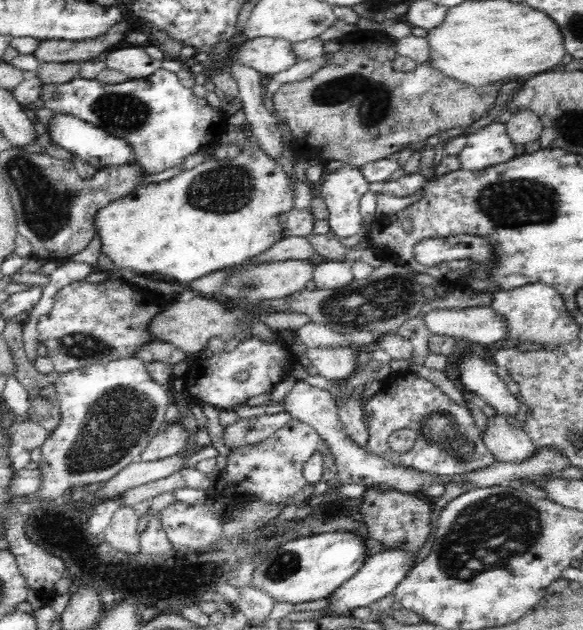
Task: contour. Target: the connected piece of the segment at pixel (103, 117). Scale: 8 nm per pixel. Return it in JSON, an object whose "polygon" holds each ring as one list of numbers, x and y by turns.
{"polygon":[[164,68,145,79,128,79,115,85,81,77,61,85,43,84,40,98,51,111,65,111,126,141,131,147,130,161,148,174,171,169,197,150,219,143,229,118,225,111,219,113,211,109,206,98,199,98,192,89,185,89,176,73]]}

